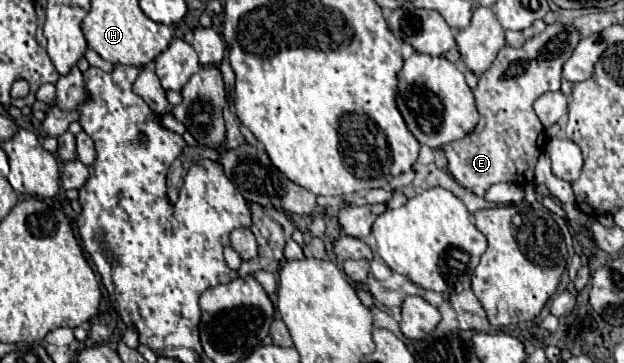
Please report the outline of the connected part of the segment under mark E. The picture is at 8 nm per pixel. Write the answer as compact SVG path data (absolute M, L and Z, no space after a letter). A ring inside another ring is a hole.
M552 23L544 29L544 33L538 33L536 37L526 41L520 49L514 49L510 45L500 49L492 67L480 75L478 87L474 89L474 99L476 99L476 107L480 113L480 123L474 127L474 131L470 135L466 135L460 141L452 141L444 147L444 153L448 151L448 155L446 155L448 173L452 173L452 177L462 187L474 191L476 195L484 195L492 183L508 181L508 183L524 185L524 183L534 181L534 165L544 151L546 133L544 133L540 119L536 117L536 113L532 109L532 103L536 101L536 97L544 95L546 91L558 91L560 89L562 65L572 55L578 41L580 41L580 33L576 31L576 27L572 23L568 23L568 25Z

